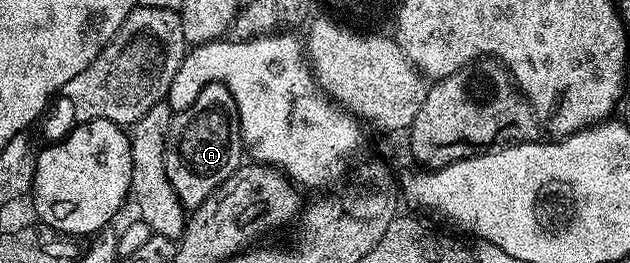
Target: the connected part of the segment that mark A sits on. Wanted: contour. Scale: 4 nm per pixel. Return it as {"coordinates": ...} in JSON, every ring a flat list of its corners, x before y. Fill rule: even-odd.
{"coordinates":[[212,84,209,88,204,88,198,98,186,110,175,113,170,126,170,134,166,142,166,178,170,178,170,186,174,186,174,194,185,206,191,210,202,206,210,194,214,194,216,188,220,188,229,180,242,166,242,159,246,149,244,141,240,135,240,115,234,94,225,84]]}

